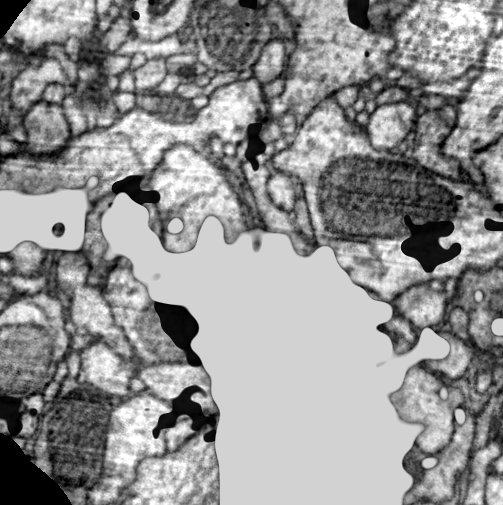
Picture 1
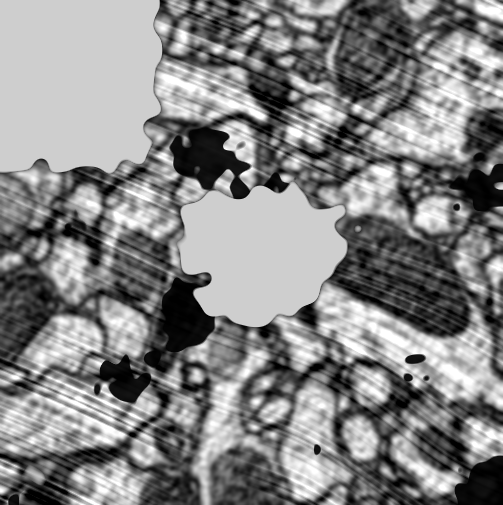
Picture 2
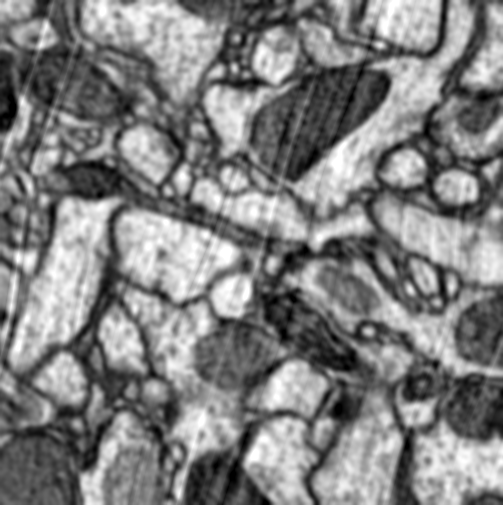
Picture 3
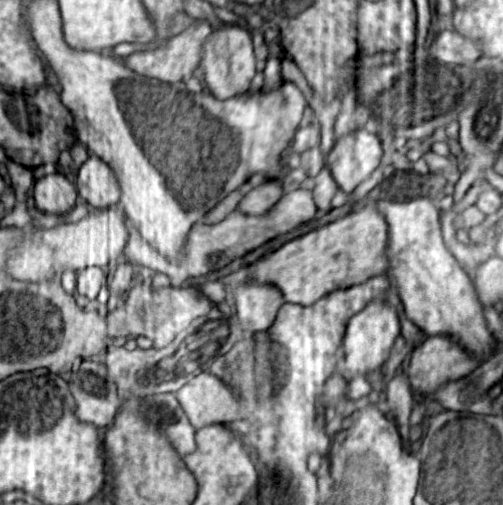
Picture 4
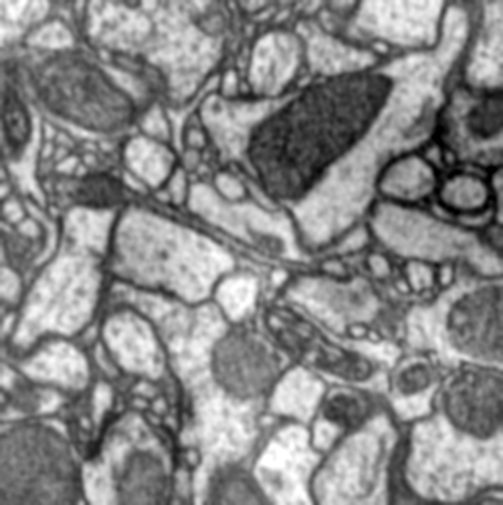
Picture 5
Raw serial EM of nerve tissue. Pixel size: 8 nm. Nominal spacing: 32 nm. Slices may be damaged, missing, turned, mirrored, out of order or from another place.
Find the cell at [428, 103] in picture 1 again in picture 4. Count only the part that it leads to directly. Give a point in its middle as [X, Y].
[198, 10]

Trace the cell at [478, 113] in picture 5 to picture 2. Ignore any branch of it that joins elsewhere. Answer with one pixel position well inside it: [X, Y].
[423, 450]

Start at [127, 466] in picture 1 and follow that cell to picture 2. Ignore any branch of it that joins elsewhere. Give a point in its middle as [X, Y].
[64, 342]

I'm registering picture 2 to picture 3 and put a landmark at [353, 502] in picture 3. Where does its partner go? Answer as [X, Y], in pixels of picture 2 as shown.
[46, 413]

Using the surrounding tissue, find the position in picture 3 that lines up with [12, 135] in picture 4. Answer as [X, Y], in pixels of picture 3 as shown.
[496, 132]

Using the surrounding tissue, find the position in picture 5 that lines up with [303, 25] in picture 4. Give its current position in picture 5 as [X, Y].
[200, 41]

